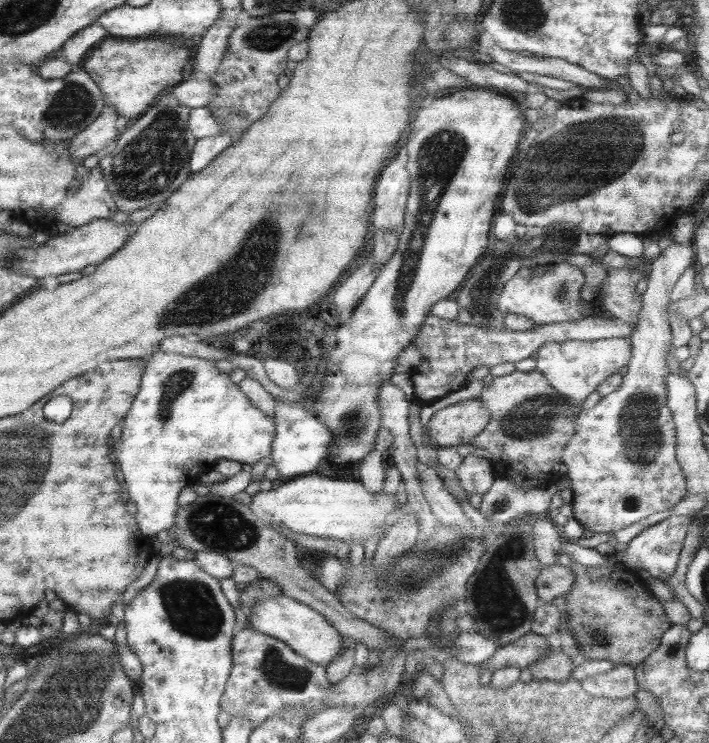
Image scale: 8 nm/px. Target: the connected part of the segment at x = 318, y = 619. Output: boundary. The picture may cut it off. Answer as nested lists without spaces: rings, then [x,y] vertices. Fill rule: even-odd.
[[[283,593],[261,597],[255,605],[251,605],[248,614],[246,611],[244,613],[253,631],[283,642],[312,664],[326,666],[340,652],[342,636],[326,622],[325,618],[316,610],[311,610]]]

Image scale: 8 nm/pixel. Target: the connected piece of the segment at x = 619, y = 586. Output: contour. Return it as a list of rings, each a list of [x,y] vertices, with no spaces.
[[[570,561],[573,583],[565,597],[561,614],[568,615],[568,628],[574,635],[584,661],[609,660],[614,667],[639,665],[659,645],[660,637],[670,628],[663,606],[645,591],[635,590],[619,575],[623,567],[615,564],[583,566]]]

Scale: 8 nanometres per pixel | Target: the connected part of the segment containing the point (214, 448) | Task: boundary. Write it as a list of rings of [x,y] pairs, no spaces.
[[[171,352],[149,354],[135,394],[121,424],[121,438],[113,444],[113,456],[125,480],[124,496],[135,504],[135,522],[143,538],[173,528],[177,495],[198,475],[213,470],[219,459],[252,465],[270,453],[274,424],[261,409],[253,406],[229,376],[221,373],[215,361],[201,360]]]

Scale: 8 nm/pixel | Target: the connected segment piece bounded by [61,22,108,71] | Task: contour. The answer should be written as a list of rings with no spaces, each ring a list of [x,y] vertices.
[[[99,23],[90,24],[79,29],[61,45],[61,57],[71,65],[71,71],[81,70],[85,56],[105,38],[108,38],[108,34]]]

